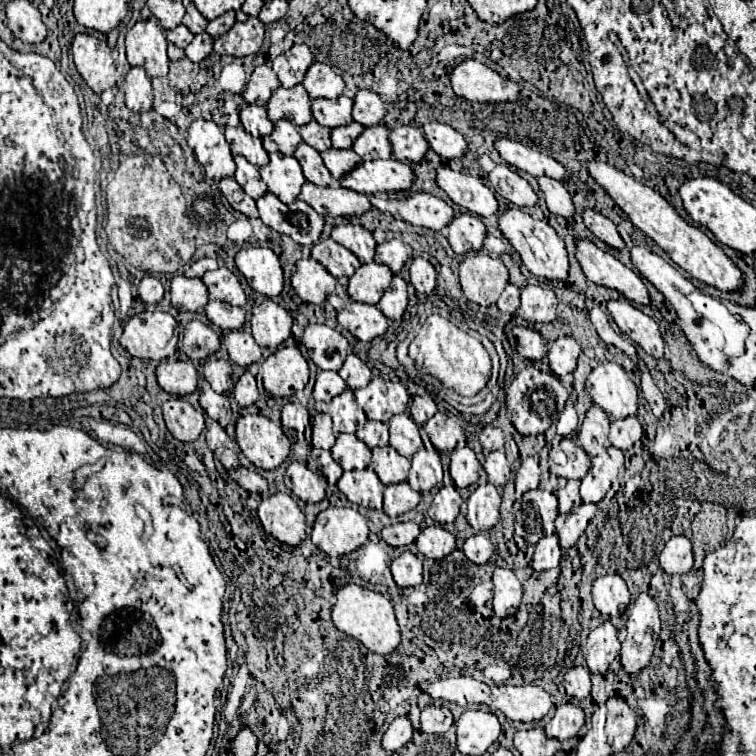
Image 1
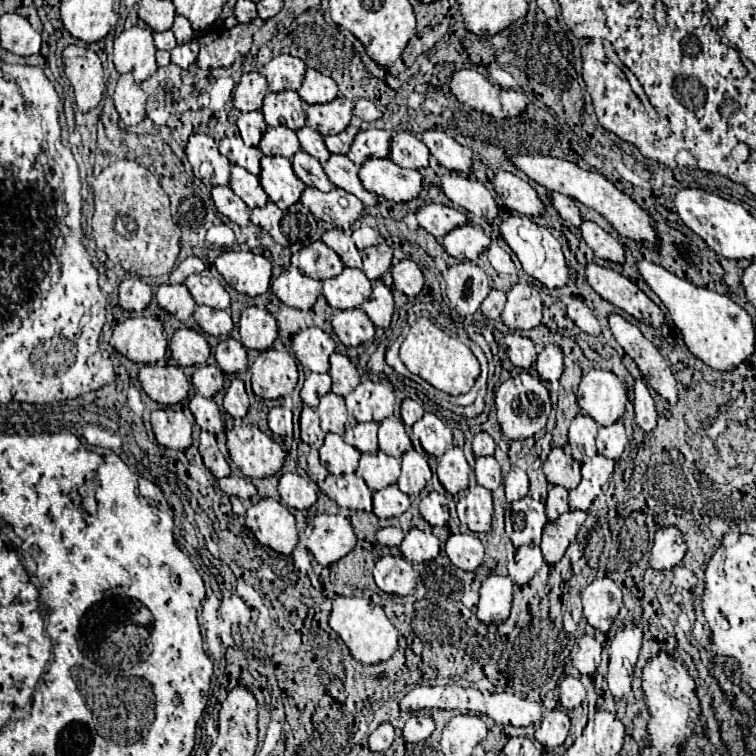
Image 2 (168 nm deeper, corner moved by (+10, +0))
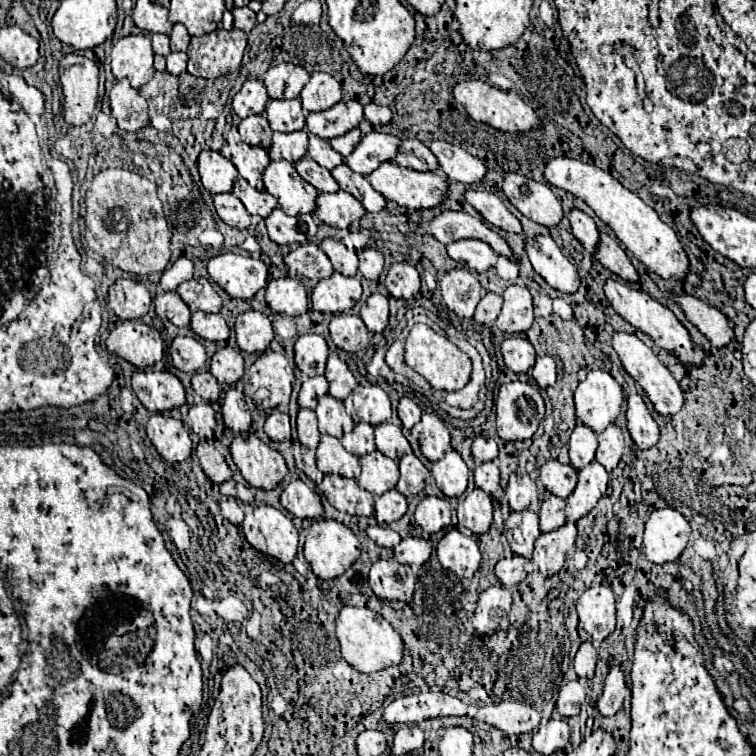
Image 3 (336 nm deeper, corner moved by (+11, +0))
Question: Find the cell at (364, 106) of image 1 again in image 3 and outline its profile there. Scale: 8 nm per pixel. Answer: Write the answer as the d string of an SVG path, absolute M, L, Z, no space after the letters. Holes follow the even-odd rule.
M366 104L364 106L364 116L370 120L374 126L384 126L392 120L392 110L386 106L376 106L376 104Z

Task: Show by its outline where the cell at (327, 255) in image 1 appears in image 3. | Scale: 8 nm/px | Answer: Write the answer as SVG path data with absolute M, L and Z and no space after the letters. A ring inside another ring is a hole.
M312 242L298 246L288 256L284 256L284 264L290 272L298 278L310 278L310 280L322 280L334 274L334 268L328 260L328 256Z

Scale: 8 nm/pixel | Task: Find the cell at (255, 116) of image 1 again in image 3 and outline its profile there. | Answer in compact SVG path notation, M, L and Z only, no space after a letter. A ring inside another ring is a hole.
M252 114L252 116L244 118L238 126L238 132L240 132L242 140L250 146L260 146L260 148L268 150L268 146L272 144L272 130L270 130L264 114Z

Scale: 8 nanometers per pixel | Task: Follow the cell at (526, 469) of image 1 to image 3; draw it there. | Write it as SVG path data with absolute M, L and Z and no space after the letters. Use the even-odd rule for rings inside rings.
M514 472L514 474L510 474L505 496L508 498L512 510L516 510L516 512L526 510L530 506L532 498L536 496L536 482L528 474Z

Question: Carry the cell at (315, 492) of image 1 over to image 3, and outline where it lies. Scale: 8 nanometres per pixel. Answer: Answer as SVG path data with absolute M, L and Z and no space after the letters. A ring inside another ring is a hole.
M292 480L280 496L280 504L296 518L318 518L324 514L320 496L302 480Z

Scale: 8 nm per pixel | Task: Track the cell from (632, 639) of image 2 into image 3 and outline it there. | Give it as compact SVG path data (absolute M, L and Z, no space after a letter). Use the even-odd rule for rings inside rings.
M616 666L606 676L604 692L602 692L600 700L596 702L598 712L602 716L614 716L622 708L624 694L626 694L626 678L624 678L624 672L620 670L620 666Z

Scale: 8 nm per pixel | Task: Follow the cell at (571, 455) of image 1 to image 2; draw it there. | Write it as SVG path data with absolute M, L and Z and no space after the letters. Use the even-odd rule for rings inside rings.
M553 448L549 452L547 460L543 462L543 474L547 482L565 486L567 490L573 490L581 480L579 462L573 456L567 456L563 448Z

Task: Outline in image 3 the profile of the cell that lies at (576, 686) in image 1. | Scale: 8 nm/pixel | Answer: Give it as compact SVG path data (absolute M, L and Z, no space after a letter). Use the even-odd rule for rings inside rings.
M568 682L566 686L560 688L556 710L566 718L576 716L576 714L580 714L580 706L582 706L582 702L585 702L585 698L586 692L580 682Z

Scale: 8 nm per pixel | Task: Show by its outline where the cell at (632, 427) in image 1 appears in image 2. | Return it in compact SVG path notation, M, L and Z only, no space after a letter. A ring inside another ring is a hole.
M617 420L611 426L601 426L599 434L597 434L597 450L599 454L617 460L621 456L621 452L625 450L627 444L627 436L625 436L625 426L621 420Z

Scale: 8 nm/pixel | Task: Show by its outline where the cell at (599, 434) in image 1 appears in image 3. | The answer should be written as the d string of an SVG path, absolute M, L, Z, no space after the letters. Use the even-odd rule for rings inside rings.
M576 422L576 428L568 440L568 452L570 452L572 468L580 470L586 464L590 464L594 460L596 448L598 448L596 434L588 426L584 426L582 422Z

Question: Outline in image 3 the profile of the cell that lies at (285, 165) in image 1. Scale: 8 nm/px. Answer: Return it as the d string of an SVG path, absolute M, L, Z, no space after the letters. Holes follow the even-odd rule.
M286 160L268 164L264 172L264 186L288 216L310 214L316 210L316 198L320 192L302 180Z

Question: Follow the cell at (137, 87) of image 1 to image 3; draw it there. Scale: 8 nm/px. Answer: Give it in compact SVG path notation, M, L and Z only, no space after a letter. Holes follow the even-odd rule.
M118 80L110 94L110 106L112 116L118 120L118 128L126 132L138 132L142 130L148 120L148 102L140 96L138 90L130 86L128 80Z

